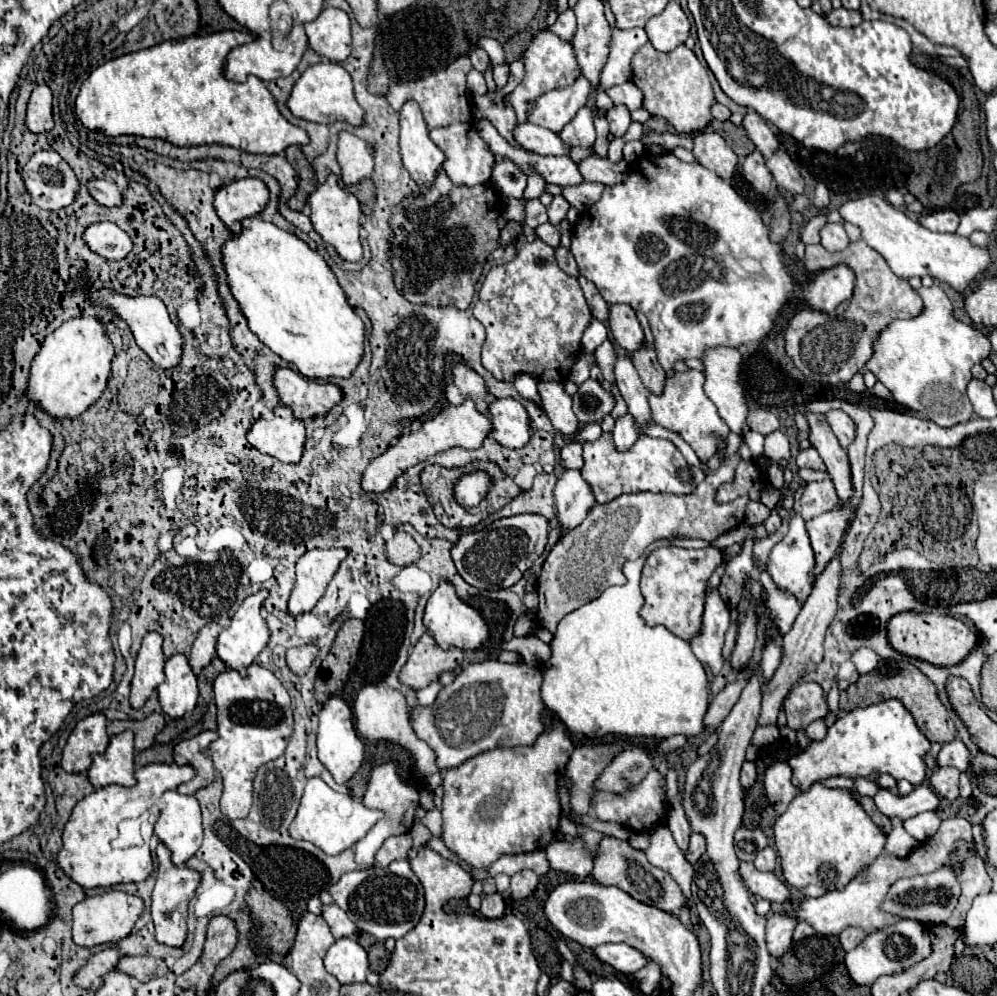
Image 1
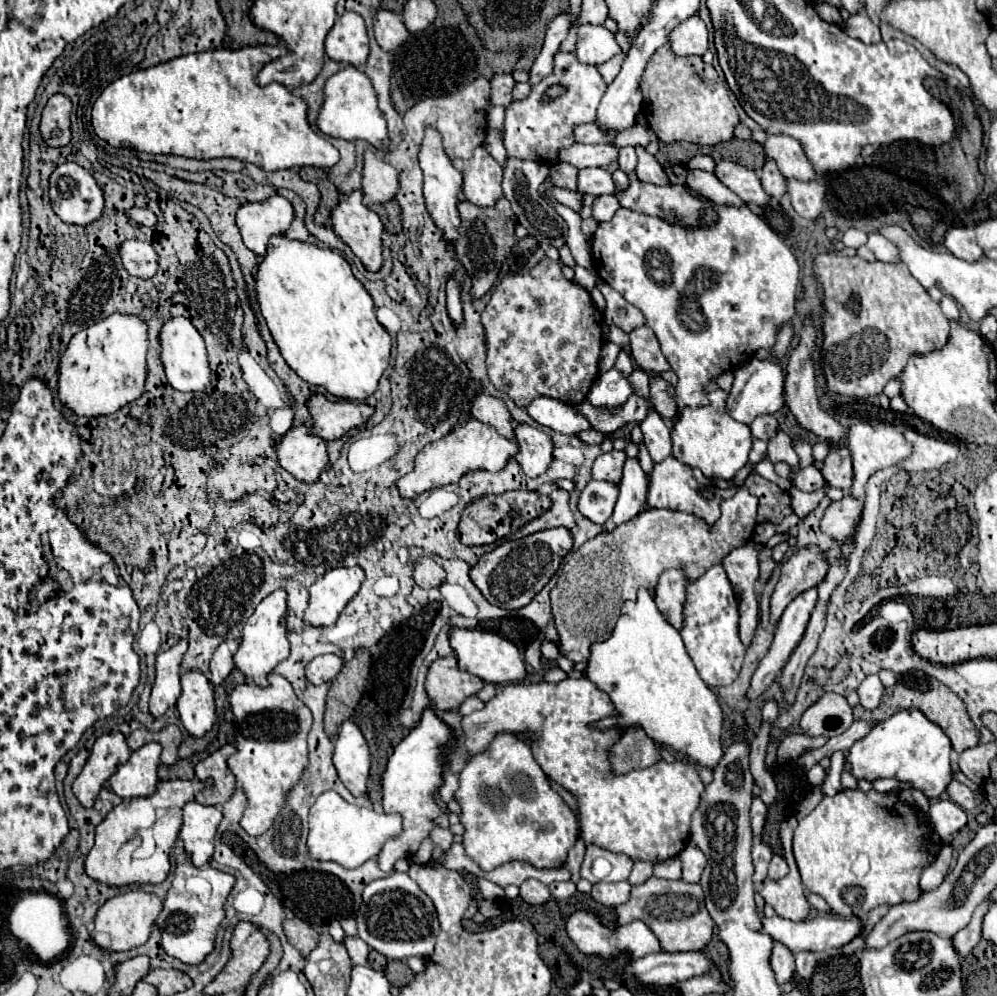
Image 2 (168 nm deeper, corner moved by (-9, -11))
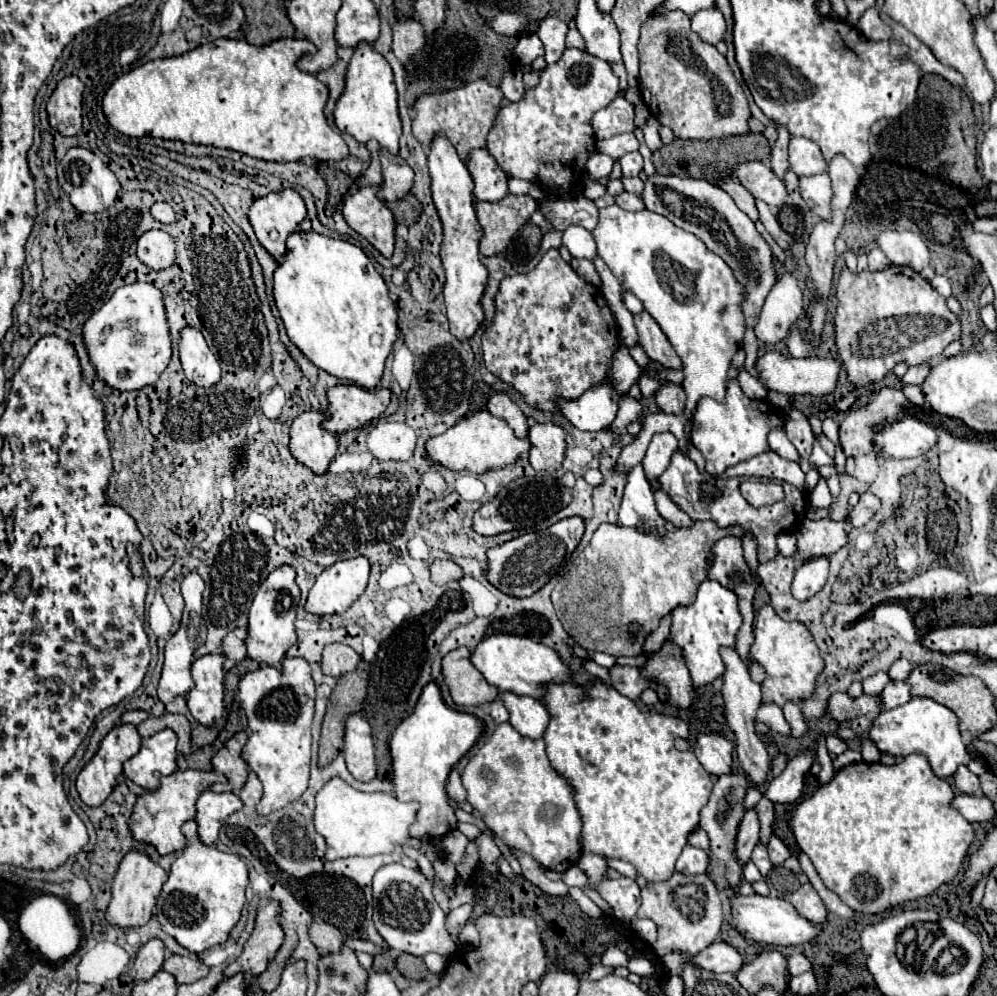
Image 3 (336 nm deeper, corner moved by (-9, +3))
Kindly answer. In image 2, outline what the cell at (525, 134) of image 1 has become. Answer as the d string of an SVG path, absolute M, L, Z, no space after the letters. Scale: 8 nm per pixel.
M573 144L567 150L559 152L559 160L573 164L575 168L589 168L589 166L599 166L607 168L611 162L615 162L619 156L617 146L607 146L607 144L597 144L597 146L587 146L587 144Z

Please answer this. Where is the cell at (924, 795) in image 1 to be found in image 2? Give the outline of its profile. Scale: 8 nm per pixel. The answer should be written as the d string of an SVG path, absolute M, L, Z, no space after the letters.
M931 800L931 806L927 810L929 822L939 834L941 840L947 844L953 840L953 834L959 832L967 824L967 814L961 806L957 806L951 800Z

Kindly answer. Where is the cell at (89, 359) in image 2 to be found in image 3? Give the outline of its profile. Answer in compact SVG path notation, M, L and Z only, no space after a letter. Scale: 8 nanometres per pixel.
M129 284L115 294L83 324L83 346L95 368L97 380L127 392L139 390L159 380L171 358L165 306L161 292L153 284Z

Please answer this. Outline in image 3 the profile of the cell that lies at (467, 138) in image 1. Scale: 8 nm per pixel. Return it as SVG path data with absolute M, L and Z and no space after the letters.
M487 148L471 150L469 160L467 160L467 170L475 182L473 196L477 200L497 202L509 192L507 190L507 174L493 160L493 156L487 152Z

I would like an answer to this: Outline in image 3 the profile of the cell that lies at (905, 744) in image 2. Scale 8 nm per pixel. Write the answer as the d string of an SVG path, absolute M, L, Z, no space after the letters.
M913 698L903 706L897 706L889 712L881 712L873 720L867 732L867 740L871 740L881 754L887 752L891 756L903 756L903 758L909 754L925 756L931 770L939 778L953 776L957 766L969 764L971 760L957 728L957 716L947 706L931 698Z

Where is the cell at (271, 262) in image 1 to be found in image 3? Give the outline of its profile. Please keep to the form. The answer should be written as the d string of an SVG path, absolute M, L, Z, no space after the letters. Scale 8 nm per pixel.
M293 232L287 238L287 252L273 274L273 298L289 340L307 356L309 362L335 378L353 380L357 386L367 390L377 388L385 360L397 340L397 306L389 300L381 274L373 268L361 248L315 232Z

